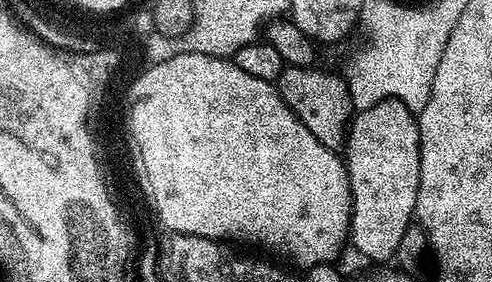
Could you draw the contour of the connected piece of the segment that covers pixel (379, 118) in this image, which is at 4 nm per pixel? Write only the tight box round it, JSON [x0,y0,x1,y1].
[343,98,420,264]

